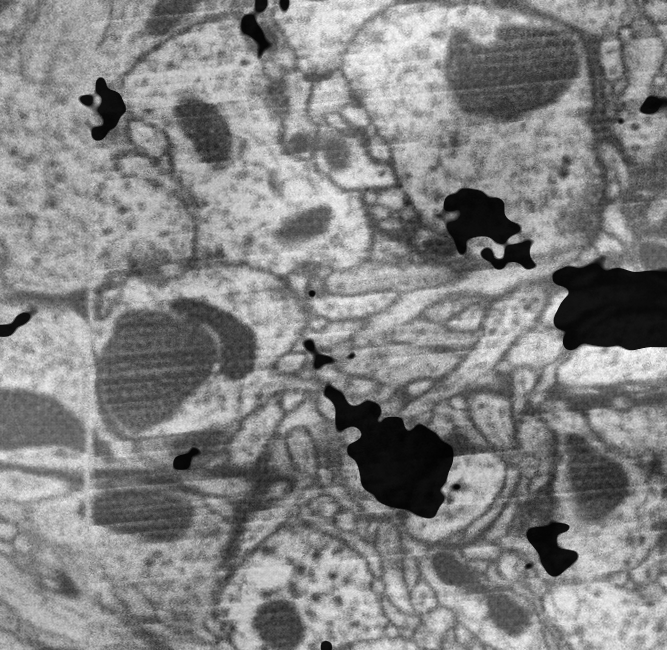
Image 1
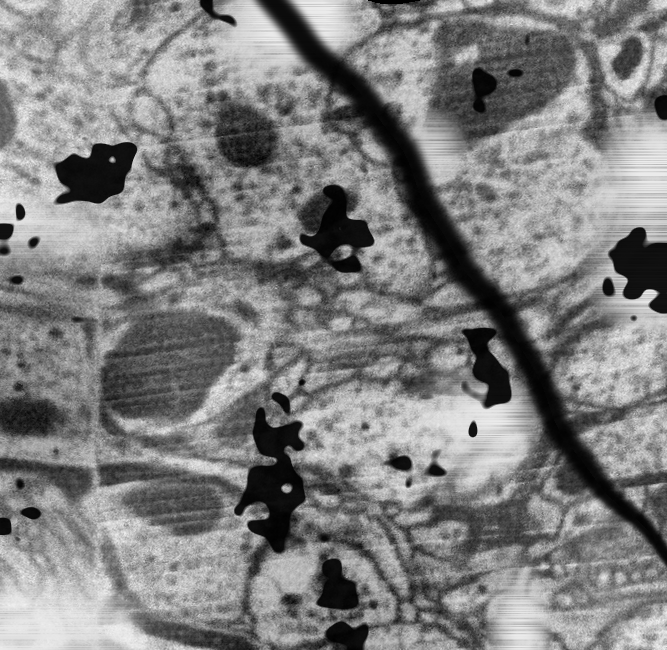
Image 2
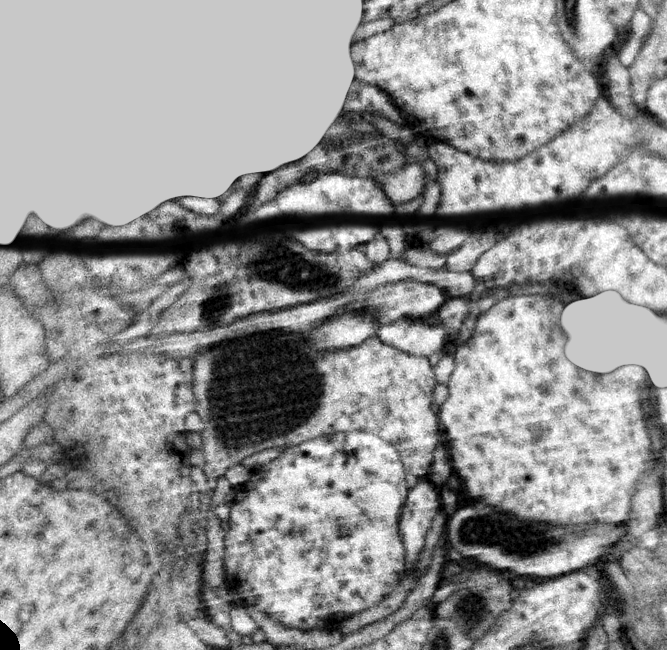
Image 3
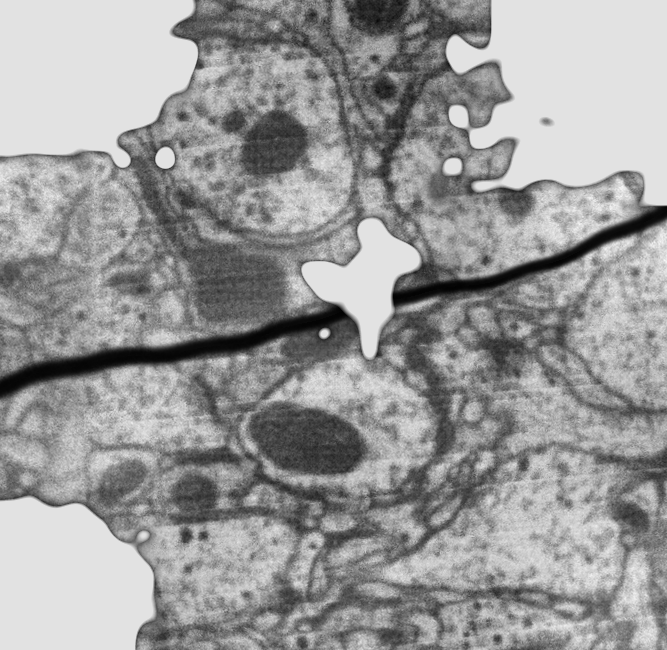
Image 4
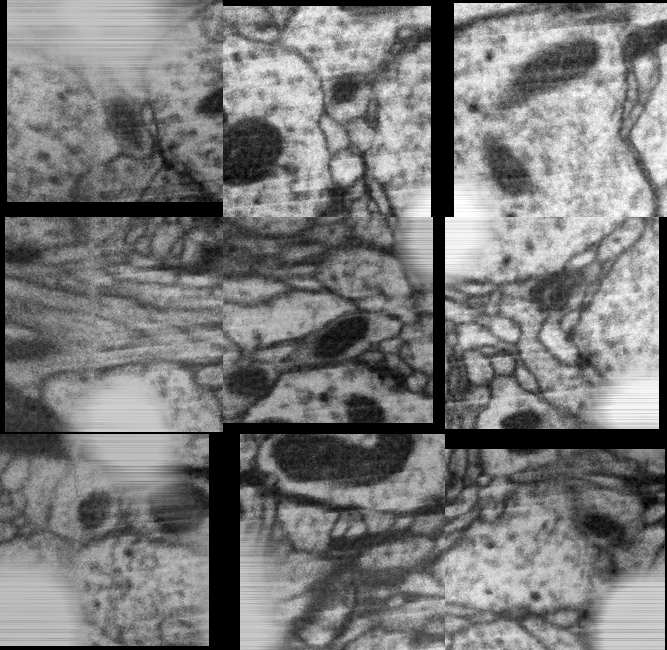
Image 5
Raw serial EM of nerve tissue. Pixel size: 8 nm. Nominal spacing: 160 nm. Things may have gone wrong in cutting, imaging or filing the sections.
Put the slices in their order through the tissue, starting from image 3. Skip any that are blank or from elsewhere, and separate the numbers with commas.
3, 4, 5, 2, 1

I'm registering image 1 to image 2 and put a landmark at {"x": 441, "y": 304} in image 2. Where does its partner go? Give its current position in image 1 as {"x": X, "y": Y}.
{"x": 413, "y": 324}

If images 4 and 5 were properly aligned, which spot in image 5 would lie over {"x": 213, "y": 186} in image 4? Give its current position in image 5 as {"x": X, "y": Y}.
{"x": 215, "y": 157}

